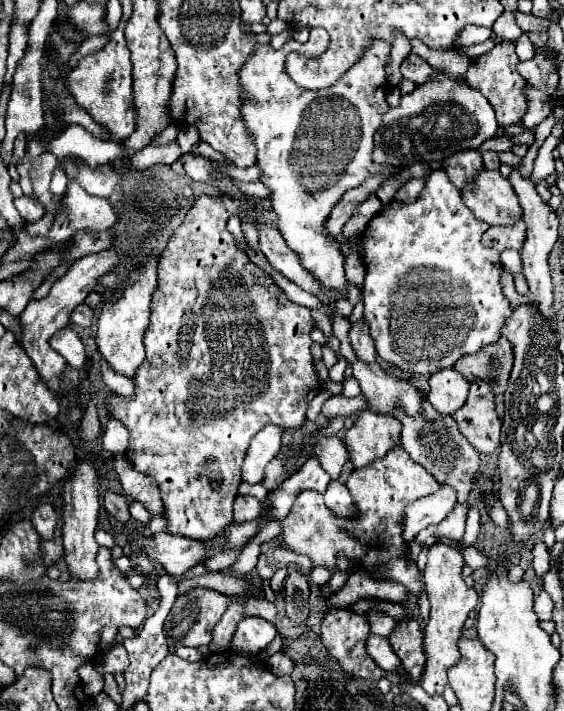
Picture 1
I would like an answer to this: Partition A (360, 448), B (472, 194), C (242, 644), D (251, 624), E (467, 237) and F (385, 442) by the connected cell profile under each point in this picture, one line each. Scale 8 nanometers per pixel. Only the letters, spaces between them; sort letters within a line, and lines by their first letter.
A F
B
C D
E

